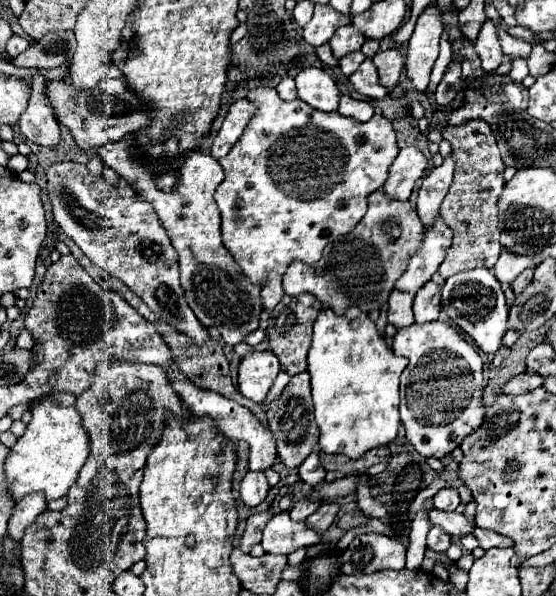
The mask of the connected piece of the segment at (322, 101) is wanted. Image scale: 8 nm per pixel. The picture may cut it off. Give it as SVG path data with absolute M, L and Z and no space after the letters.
M306 67L296 77L296 89L298 99L308 103L314 109L320 111L336 111L338 109L338 97L340 91L334 83L334 79L318 67Z

